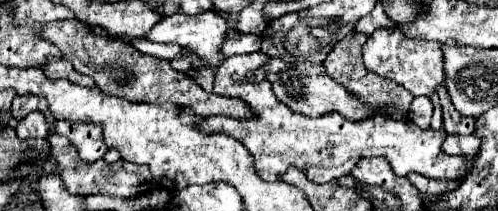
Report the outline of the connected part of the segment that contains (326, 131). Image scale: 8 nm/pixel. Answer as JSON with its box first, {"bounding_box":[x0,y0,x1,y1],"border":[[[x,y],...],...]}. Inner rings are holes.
{"bounding_box":[181,52,475,182],"border":[[[251,52],[231,56],[223,62],[223,66],[215,74],[213,92],[223,96],[233,96],[251,108],[253,116],[245,120],[225,118],[225,116],[197,116],[191,108],[181,108],[183,118],[195,122],[199,130],[205,134],[231,134],[237,138],[255,158],[255,168],[267,182],[277,182],[289,166],[295,166],[307,174],[307,178],[315,182],[329,182],[331,178],[341,178],[343,174],[351,174],[355,164],[365,156],[383,156],[389,160],[397,176],[407,176],[409,172],[423,174],[427,178],[443,178],[443,180],[461,180],[463,176],[471,174],[475,166],[475,158],[459,158],[443,154],[443,138],[447,138],[445,130],[421,130],[411,120],[395,120],[385,118],[381,114],[367,116],[357,122],[349,122],[337,112],[309,118],[289,110],[281,104],[269,82],[255,82],[255,72],[269,62],[267,54]]]}

